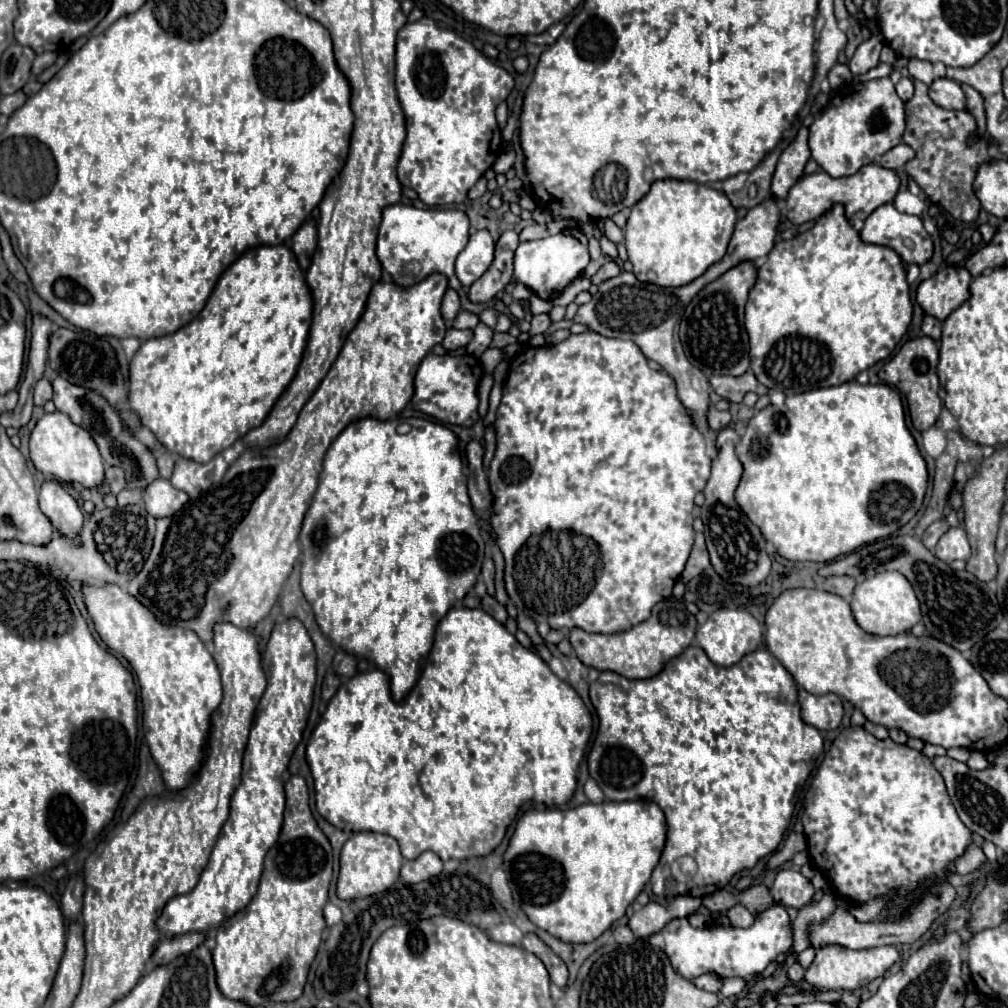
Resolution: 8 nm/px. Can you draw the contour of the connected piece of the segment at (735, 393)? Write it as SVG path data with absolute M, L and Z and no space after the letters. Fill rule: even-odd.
M747 370L743 376L709 376L709 384L721 398L729 402L741 402L747 392L755 394L767 394L767 388L763 388L755 374Z

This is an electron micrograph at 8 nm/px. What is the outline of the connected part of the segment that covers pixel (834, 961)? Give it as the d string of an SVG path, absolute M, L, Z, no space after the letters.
M827 944L817 950L811 966L805 970L805 982L817 990L857 990L867 982L883 976L899 960L895 946L877 946L865 950L849 950L839 944Z

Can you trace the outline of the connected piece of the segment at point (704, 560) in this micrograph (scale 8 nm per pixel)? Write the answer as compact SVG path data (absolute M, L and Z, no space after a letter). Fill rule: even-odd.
M697 532L695 546L693 546L691 556L687 560L687 566L685 566L683 574L681 574L681 580L689 582L691 578L699 576L699 572L703 572L709 566L711 566L711 562L709 562L709 552L707 552L707 546L705 546L705 536L703 536L703 532Z

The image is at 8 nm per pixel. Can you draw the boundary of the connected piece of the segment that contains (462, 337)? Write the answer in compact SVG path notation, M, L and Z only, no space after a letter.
M449 328L447 334L445 334L445 338L443 338L443 348L445 348L445 350L459 350L459 348L465 348L471 338L473 338L473 330Z

